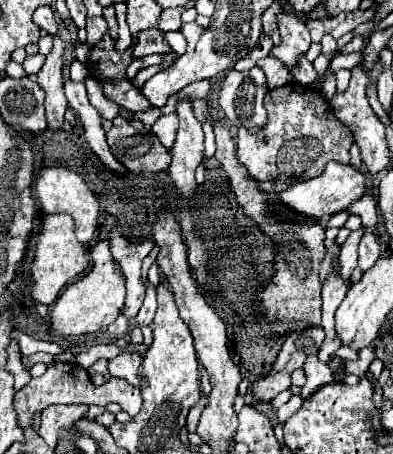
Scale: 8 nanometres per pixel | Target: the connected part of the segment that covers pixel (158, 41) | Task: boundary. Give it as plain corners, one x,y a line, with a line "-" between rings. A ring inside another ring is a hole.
156,28
141,31
134,43
133,57
143,57
149,53
167,53
169,43
165,41
163,33

